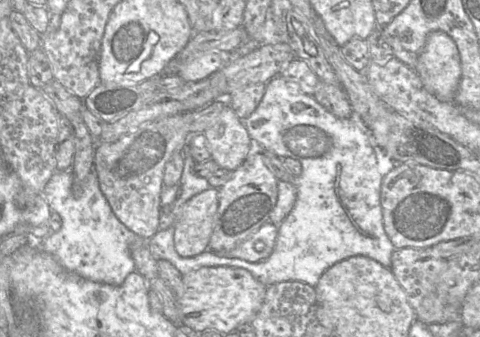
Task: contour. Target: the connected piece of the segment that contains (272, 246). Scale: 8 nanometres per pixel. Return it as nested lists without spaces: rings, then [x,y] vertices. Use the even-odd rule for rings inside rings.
[[[277,75],[266,83],[265,92],[259,105],[255,111],[246,119],[243,120],[244,126],[255,143],[256,149],[261,151],[268,151],[275,154],[279,158],[291,157],[297,159],[301,163],[302,172],[295,178],[296,186],[296,201],[290,211],[279,226],[275,226],[271,222],[264,223],[255,233],[250,235],[247,239],[239,243],[234,249],[227,253],[220,253],[228,258],[240,258],[246,260],[241,264],[228,264],[222,266],[238,267],[248,270],[259,282],[265,286],[271,286],[273,284],[284,281],[301,281],[315,287],[319,282],[322,274],[331,266],[350,258],[352,256],[366,256],[369,257],[383,266],[390,268],[392,263],[392,254],[395,250],[391,240],[389,239],[383,224],[383,214],[380,203],[380,193],[383,175],[379,168],[379,161],[374,151],[374,145],[376,145],[367,132],[367,128],[359,117],[352,114],[351,118],[340,119],[329,111],[327,111],[322,105],[320,105],[313,96],[304,94],[296,84],[286,81],[282,76]],[[257,241],[263,241],[265,243],[265,249],[261,252],[255,250],[255,243]]]

